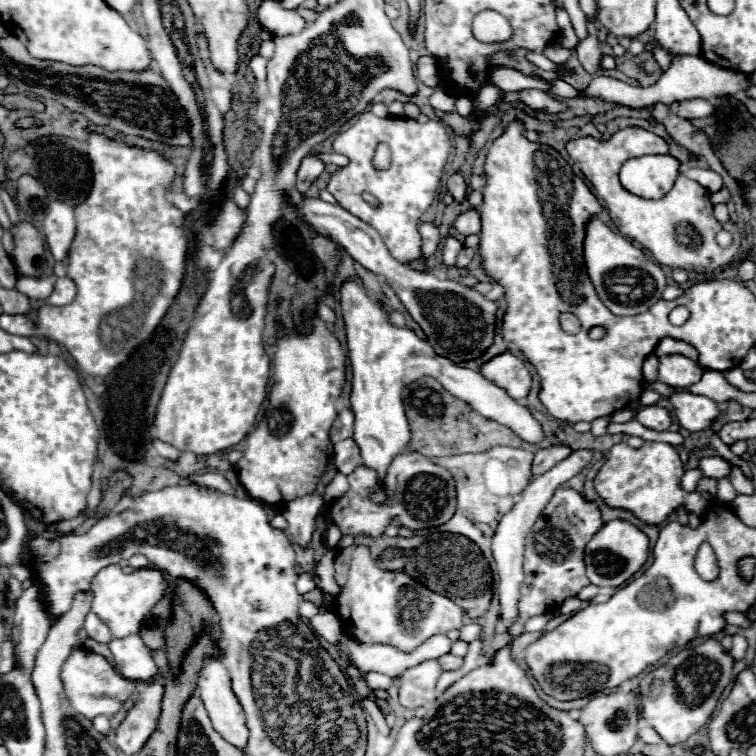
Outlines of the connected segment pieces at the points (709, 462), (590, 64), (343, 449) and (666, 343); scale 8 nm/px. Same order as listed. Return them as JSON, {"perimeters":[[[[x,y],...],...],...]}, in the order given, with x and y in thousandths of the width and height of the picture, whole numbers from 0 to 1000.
{"perimeters":[[[[927,606],[925,608],[925,619],[933,622],[933,630],[946,630],[948,635],[954,630],[964,630],[964,614],[959,608],[948,606]]],[[[779,29],[779,48],[766,53],[763,58],[763,77],[769,82],[769,87],[779,95],[787,98],[792,93],[792,82],[795,82],[795,63],[792,63],[792,53],[790,53],[790,37],[787,32]]],[[[464,579],[446,585],[440,593],[443,593],[443,619],[451,627],[464,627],[478,614],[475,593]]],[[[877,447],[869,460],[866,460],[866,468],[869,471],[885,471],[885,468],[901,468],[901,471],[909,471],[914,476],[922,479],[922,466],[917,458],[911,458],[909,452],[903,450],[893,450],[893,447]]]]}

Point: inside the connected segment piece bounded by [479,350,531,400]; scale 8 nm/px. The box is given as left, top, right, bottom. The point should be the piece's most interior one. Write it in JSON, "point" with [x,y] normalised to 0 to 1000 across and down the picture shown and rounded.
{"point":[671,491]}

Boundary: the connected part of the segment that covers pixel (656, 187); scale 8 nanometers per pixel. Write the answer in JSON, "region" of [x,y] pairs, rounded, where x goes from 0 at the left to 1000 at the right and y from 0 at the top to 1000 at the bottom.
{"region":[[[885,204],[848,206],[848,209],[835,209],[824,217],[819,238],[829,254],[858,265],[872,265],[888,251],[896,228],[898,228],[898,214]]]}

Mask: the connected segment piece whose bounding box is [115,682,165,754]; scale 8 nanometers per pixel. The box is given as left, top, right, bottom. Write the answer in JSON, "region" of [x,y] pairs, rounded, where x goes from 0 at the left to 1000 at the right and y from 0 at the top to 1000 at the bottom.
{"region":[[[197,902],[187,910],[187,915],[181,915],[176,937],[171,939],[171,944],[165,947],[165,952],[160,955],[160,960],[152,968],[152,984],[155,984],[157,992],[163,992],[165,997],[181,997],[194,984],[197,974],[208,963],[208,947],[213,947],[216,918],[218,918],[218,905],[216,902]]]}

